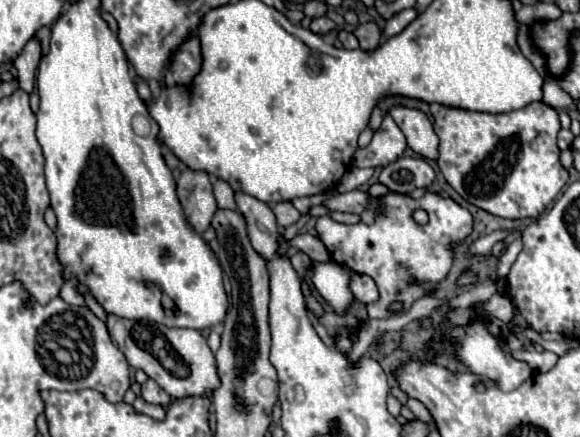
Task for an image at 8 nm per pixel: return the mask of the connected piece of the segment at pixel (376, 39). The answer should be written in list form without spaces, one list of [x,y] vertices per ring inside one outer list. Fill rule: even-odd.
[[[366,22],[366,24],[360,24],[356,30],[354,30],[358,42],[360,42],[360,48],[370,52],[370,50],[376,50],[382,42],[382,30],[378,28],[376,22]]]

